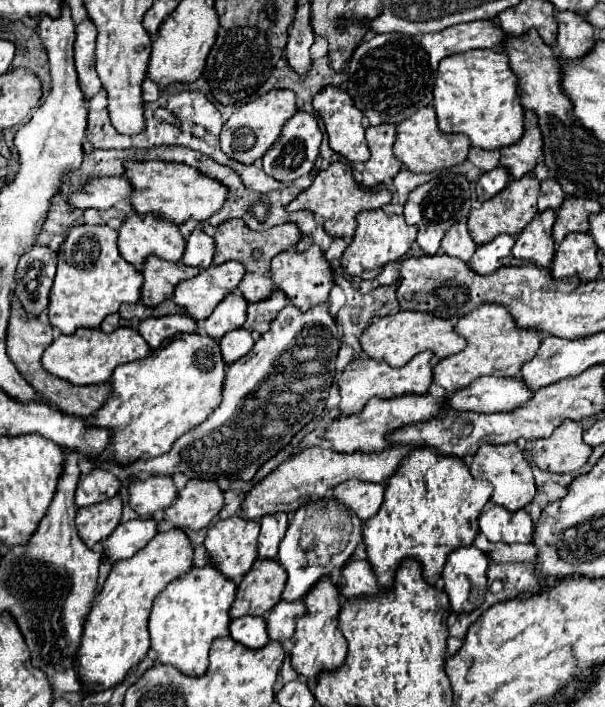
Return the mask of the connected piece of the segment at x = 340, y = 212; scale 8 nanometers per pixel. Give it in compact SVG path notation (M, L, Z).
M333 162L325 172L319 172L317 178L313 180L311 188L307 188L305 192L301 192L289 206L287 212L295 212L295 210L309 210L313 214L317 214L319 218L323 218L323 226L327 230L329 236L353 236L355 234L355 216L363 210L377 210L383 208L391 202L391 192L389 190L379 190L379 192L371 192L365 190L351 172L351 166L345 162Z

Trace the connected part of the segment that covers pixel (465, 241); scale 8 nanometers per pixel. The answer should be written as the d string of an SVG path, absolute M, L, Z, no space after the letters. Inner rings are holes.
M457 222L455 226L449 228L449 232L445 234L443 242L441 242L441 248L447 256L453 256L453 258L459 258L459 260L471 260L471 256L475 254L477 250L477 244L473 242L473 238L469 236L469 230L467 230L467 224L465 222Z

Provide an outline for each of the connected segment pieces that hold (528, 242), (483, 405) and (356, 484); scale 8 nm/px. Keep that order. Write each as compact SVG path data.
M545 210L525 230L517 236L517 242L513 246L513 256L515 258L527 258L533 264L541 268L549 268L553 254L555 254L555 242L551 236L551 228L557 220L555 210Z
M485 376L473 380L465 390L453 392L449 398L449 410L469 412L509 412L525 404L533 392L519 378L495 378Z
M349 478L333 490L333 496L341 504L351 508L363 522L379 512L381 504L383 504L383 494L385 494L383 484L363 482L357 478Z

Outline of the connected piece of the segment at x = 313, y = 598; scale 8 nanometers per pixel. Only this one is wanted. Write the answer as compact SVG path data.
M323 578L321 582L317 582L317 586L313 586L313 590L309 590L309 594L303 598L303 602L307 604L307 614L297 620L297 628L291 638L293 642L291 666L295 668L297 674L305 676L307 680L317 680L321 672L341 668L347 658L347 642L337 626L337 616L341 610L339 600L341 600L341 594L337 586L331 584L329 578Z

